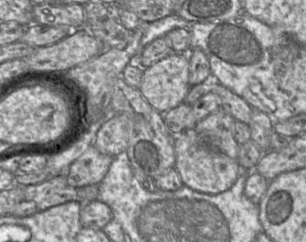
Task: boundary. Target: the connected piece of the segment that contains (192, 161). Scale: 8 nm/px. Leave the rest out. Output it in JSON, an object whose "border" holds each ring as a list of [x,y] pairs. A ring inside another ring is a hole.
{"border":[[[188,129],[175,136],[175,168],[184,185],[206,193],[218,194],[230,189],[243,172],[237,159],[232,159],[205,143],[194,129]]]}

